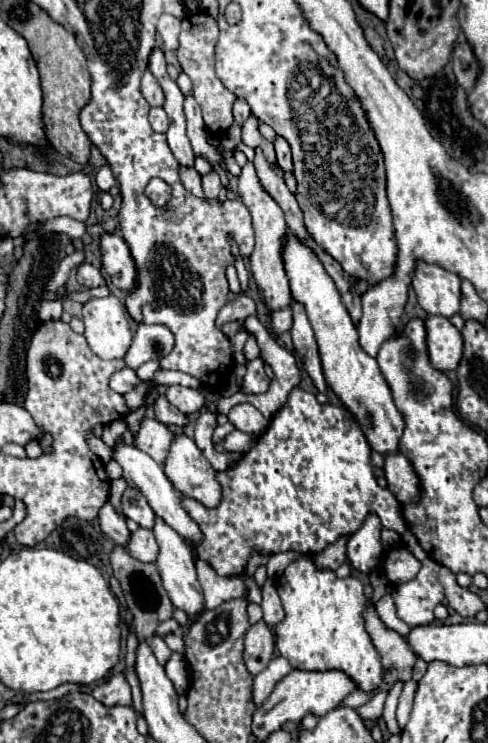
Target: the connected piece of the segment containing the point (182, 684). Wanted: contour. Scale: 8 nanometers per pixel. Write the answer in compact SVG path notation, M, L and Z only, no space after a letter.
M173 653L169 663L165 665L165 673L173 681L177 693L185 695L187 689L189 689L189 667L187 667L185 657L179 655L179 653Z

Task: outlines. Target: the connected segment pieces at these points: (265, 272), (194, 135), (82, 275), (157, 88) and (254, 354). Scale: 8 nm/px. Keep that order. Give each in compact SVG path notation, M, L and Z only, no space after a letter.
M249 161L241 175L239 175L239 197L241 201L249 207L251 215L253 215L253 229L255 229L255 249L251 253L251 271L253 271L253 279L257 281L259 285L259 293L261 293L261 299L265 303L265 307L269 311L273 309L283 309L291 303L291 289L289 289L289 277L285 273L285 263L283 263L283 249L285 249L285 243L287 243L287 233L289 233L289 227L285 223L285 217L283 217L283 211L281 207L277 205L277 201L267 193L267 189L261 185L259 177L257 177L257 171L253 167L253 163Z
M193 95L185 97L183 109L185 109L185 117L187 117L187 137L191 141L191 147L193 147L195 155L197 157L205 157L213 165L221 163L223 159L221 159L221 155L217 155L215 147L209 141L209 133L205 131L201 109L197 107L197 101L193 99Z
M85 263L85 265L81 265L81 267L77 269L77 281L79 281L83 287L87 287L87 289L107 285L103 273L101 273L99 269L95 269L93 265L89 265L89 263Z
M147 71L147 73L143 75L143 79L141 79L141 93L143 93L143 97L147 99L149 105L153 105L153 107L163 107L165 95L163 95L163 91L161 91L161 85L157 83L157 79L153 79L153 75L151 75L149 71Z
M249 333L249 337L247 337L247 343L245 343L245 347L243 347L243 353L245 353L245 357L247 357L249 361L259 357L259 345L257 345L257 339L255 339L253 333Z

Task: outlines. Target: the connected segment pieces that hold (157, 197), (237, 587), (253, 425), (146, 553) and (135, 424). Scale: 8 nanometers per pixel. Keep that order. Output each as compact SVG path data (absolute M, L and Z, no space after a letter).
M151 179L145 187L145 195L155 207L165 207L171 199L171 187L163 179Z
M199 557L195 559L195 565L197 565L199 583L205 593L205 609L219 607L225 599L235 599L245 595L245 585L241 583L239 577L221 577L207 561Z
M251 403L235 405L231 409L229 421L235 425L235 429L245 431L245 433L249 433L253 437L259 437L267 429L267 425L269 425L269 421Z
M139 527L135 533L131 533L131 541L129 541L127 551L135 559L141 559L143 563L155 563L157 555L159 555L159 545L155 541L153 531Z
M147 403L141 405L139 409L131 411L131 413L125 417L125 423L127 423L131 435L137 435L137 433L139 433L139 427L141 427L141 421L143 421L143 417L145 417L145 411L147 411Z

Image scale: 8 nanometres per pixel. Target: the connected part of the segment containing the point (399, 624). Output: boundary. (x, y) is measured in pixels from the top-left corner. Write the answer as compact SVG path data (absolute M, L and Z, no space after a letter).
M391 595L381 597L381 599L375 603L375 609L377 609L381 621L383 621L389 629L397 631L399 635L407 635L407 633L409 633L409 625L403 623L403 621L397 617L397 613L395 613L395 605L393 605Z

